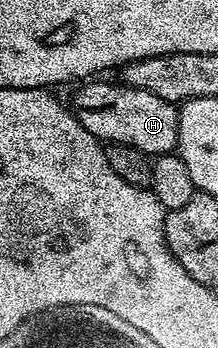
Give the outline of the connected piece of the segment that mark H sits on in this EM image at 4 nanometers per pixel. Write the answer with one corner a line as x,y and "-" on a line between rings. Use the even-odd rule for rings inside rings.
87,80
78,87
75,99
69,102
75,119
87,129
94,138
104,144
116,142
137,147
148,156
170,154
178,147
177,128
179,127
179,106
169,100
161,100
161,96
153,96
153,92
145,92
141,88
133,88
122,81
99,82
103,80

